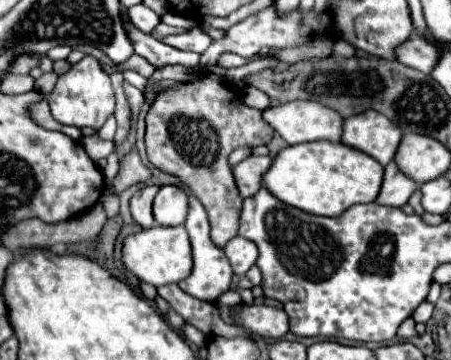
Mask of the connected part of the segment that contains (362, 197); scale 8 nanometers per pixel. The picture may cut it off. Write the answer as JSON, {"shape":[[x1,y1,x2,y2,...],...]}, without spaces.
{"shape":[[313,141,285,147,265,173,267,189,287,205,325,217,339,217,355,203,373,203,383,181,383,167,367,153,343,143]]}

